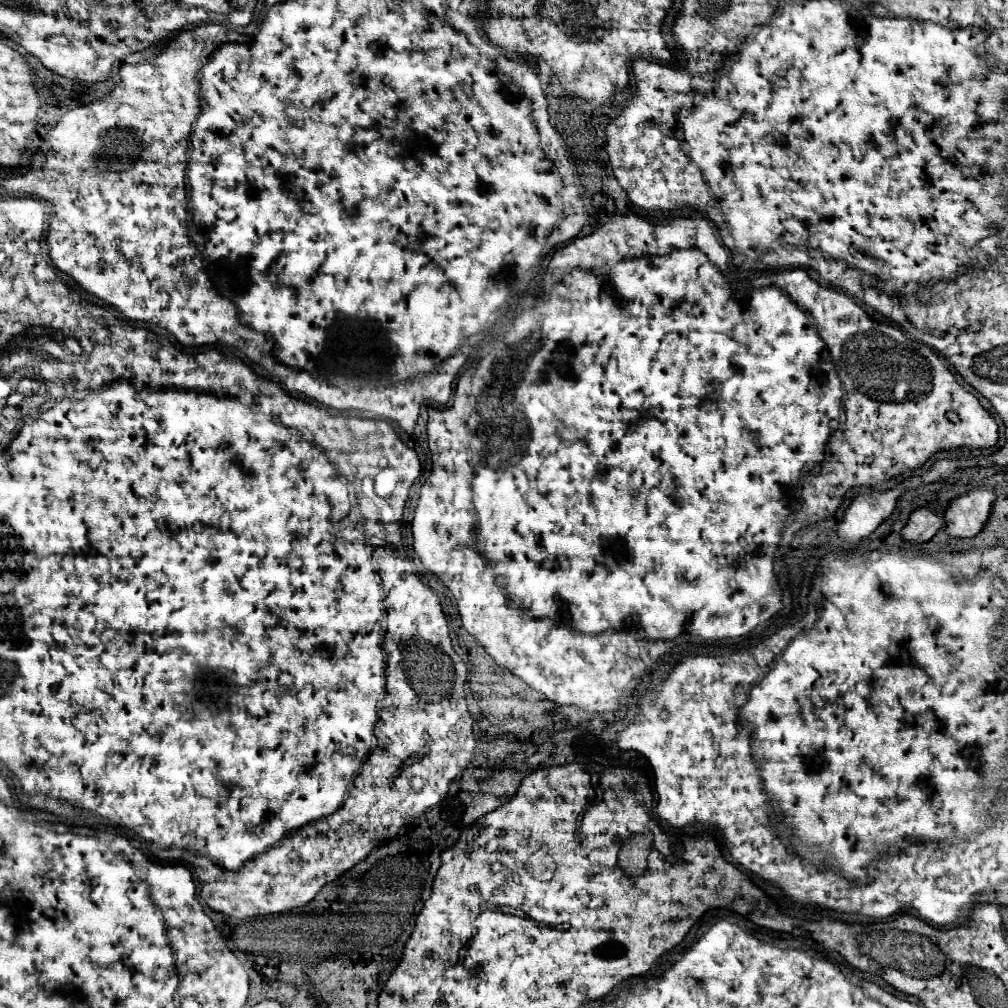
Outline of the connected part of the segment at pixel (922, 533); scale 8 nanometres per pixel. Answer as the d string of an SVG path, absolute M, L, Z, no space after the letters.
M920 507L916 511L912 511L908 525L902 529L902 537L908 541L928 541L934 537L934 533L944 527L944 519L930 507Z

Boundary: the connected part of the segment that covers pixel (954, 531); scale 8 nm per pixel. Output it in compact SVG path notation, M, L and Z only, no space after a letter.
M976 487L952 499L950 507L944 513L948 535L952 537L976 535L984 527L994 499L996 499L996 491L990 487Z

